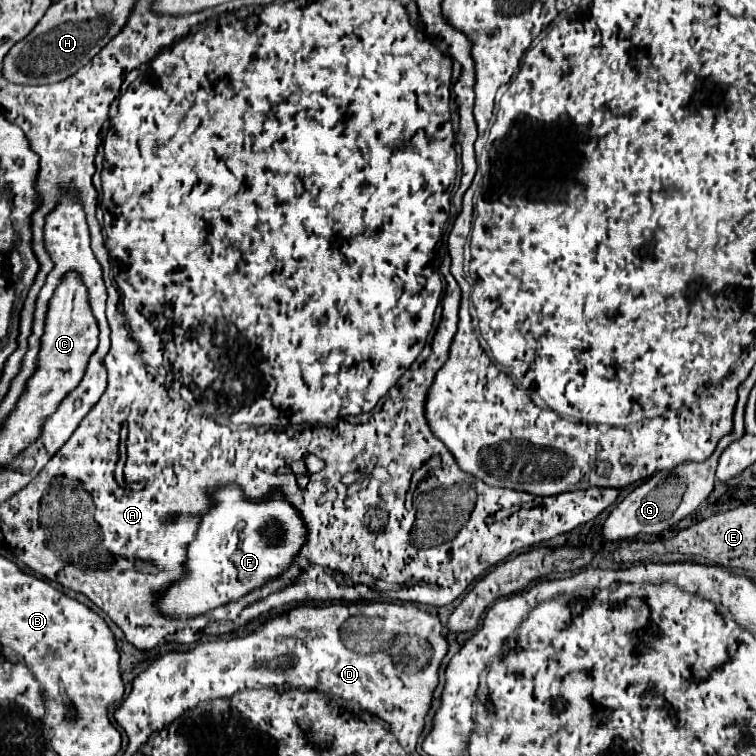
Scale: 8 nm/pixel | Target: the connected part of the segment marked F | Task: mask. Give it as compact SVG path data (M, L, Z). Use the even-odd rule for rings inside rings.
M223 483L207 493L213 503L201 515L195 539L187 543L185 573L181 579L165 587L155 599L155 607L169 619L193 619L221 605L239 601L253 589L263 587L271 579L283 575L307 543L307 523L297 507L287 501L283 491L271 491L263 501L251 501L239 483ZM279 523L285 529L285 543L269 547L261 535L263 527Z

